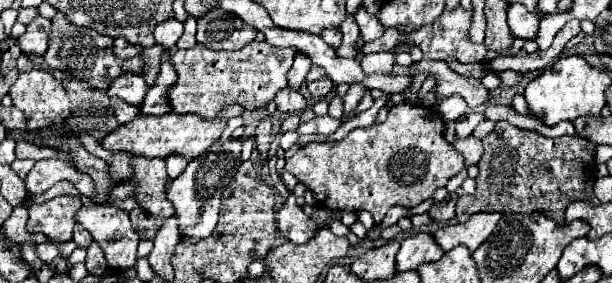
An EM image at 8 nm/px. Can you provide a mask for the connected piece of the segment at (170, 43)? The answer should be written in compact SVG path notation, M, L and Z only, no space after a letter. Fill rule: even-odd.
M178 19L164 21L164 23L156 25L156 29L154 29L154 39L156 39L156 43L164 45L166 49L170 49L170 47L174 47L176 41L180 39L182 29L184 29L184 25L182 25Z

